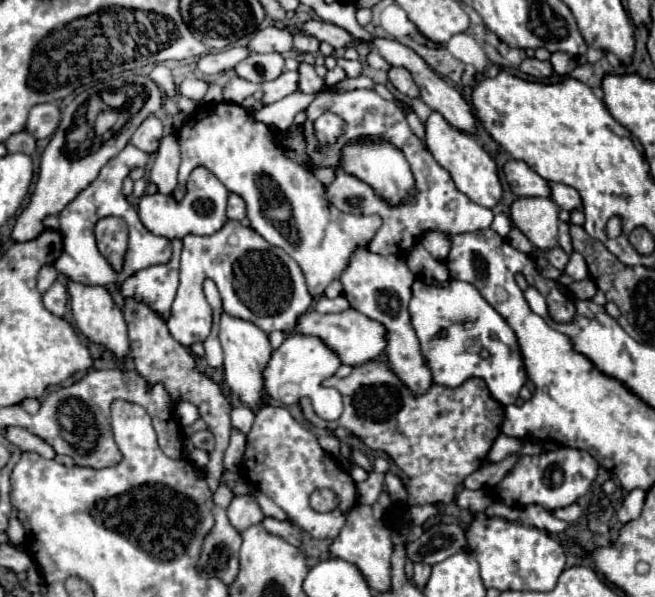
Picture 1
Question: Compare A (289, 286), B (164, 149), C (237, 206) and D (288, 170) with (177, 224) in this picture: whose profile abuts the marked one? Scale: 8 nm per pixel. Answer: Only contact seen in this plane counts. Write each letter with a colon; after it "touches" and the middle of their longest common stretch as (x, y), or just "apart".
A: touches (205, 234)
B: touches (164, 194)
C: touches (226, 207)
D: touches (210, 172)

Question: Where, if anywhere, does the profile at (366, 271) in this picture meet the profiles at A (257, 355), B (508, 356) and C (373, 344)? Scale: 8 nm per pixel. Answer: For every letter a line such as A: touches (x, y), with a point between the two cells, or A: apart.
A: apart
B: touches (416, 333)
C: touches (376, 322)

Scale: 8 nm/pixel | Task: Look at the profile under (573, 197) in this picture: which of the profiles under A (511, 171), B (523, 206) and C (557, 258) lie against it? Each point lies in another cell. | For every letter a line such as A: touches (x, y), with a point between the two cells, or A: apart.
A: touches (548, 188)
B: touches (555, 202)
C: apart

